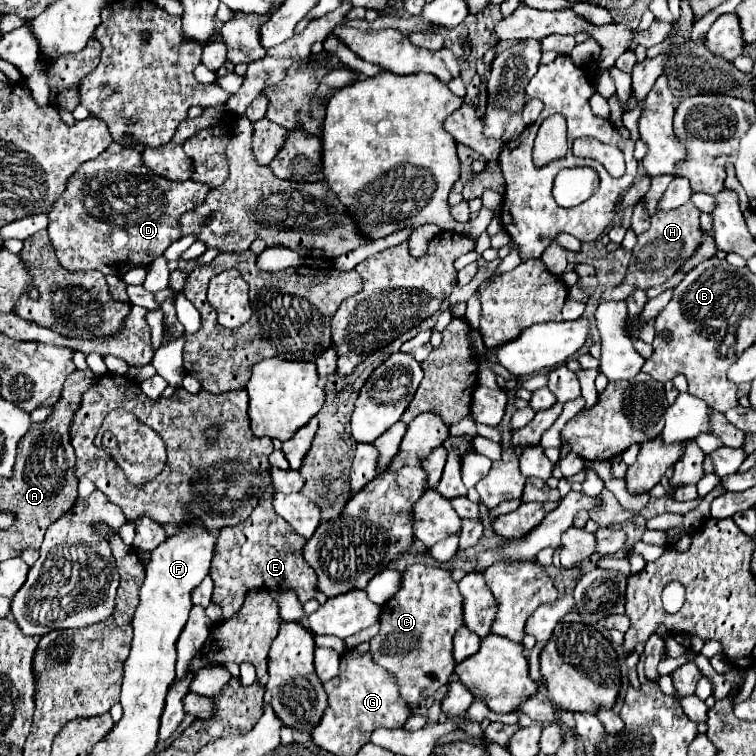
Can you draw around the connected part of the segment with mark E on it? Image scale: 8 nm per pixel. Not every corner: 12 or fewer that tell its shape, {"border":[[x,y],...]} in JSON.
{"border":[[268,486],[218,532],[210,576],[224,620],[250,588],[314,598],[306,540],[272,510]]}

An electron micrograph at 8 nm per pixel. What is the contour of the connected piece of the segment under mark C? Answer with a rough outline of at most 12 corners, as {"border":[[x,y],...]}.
{"border":[[406,566],[370,656],[408,706],[448,684],[462,594]]}

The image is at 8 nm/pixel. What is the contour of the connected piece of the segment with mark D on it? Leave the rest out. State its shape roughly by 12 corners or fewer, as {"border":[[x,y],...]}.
{"border":[[112,142],[48,212],[60,264],[124,276],[208,186]]}

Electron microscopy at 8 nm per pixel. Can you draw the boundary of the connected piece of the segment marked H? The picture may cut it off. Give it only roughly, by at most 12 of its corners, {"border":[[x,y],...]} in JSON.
{"border":[[692,202],[656,208],[622,284],[598,304],[662,286],[700,244]]}

